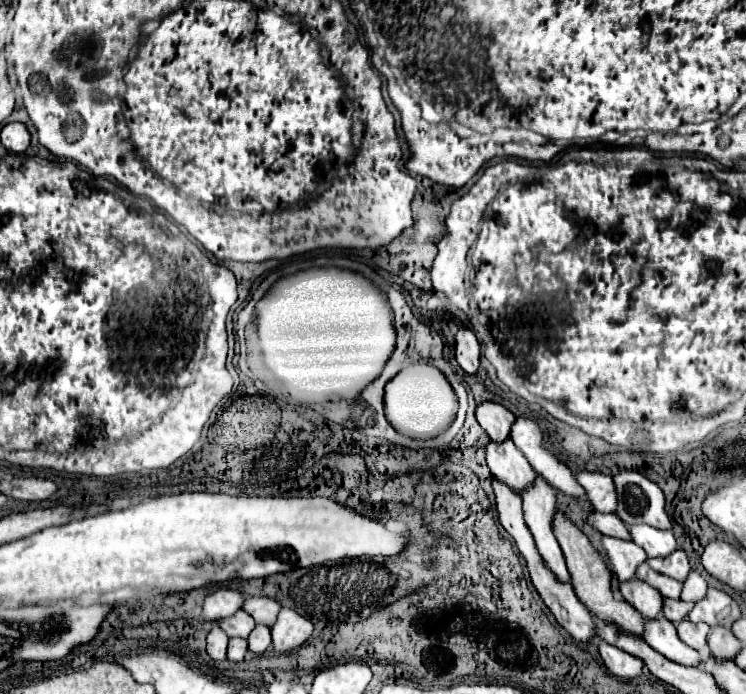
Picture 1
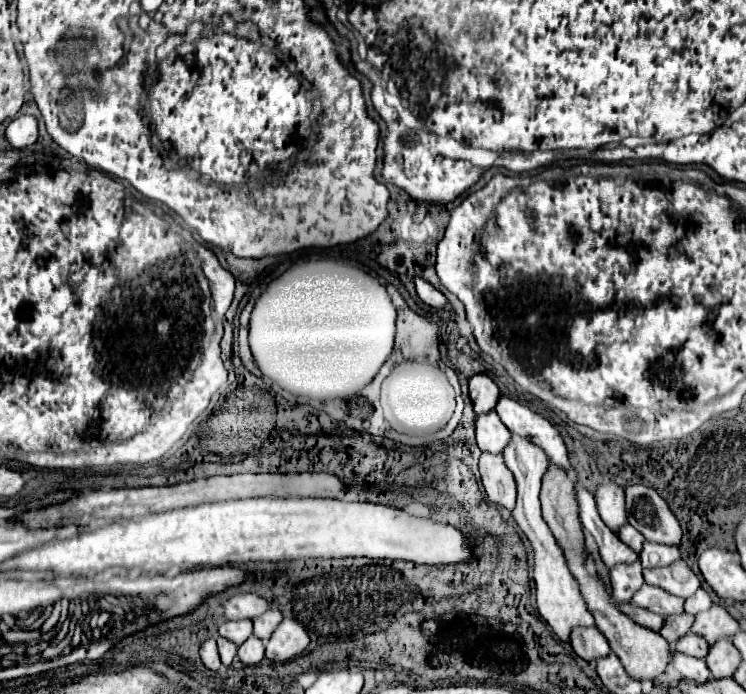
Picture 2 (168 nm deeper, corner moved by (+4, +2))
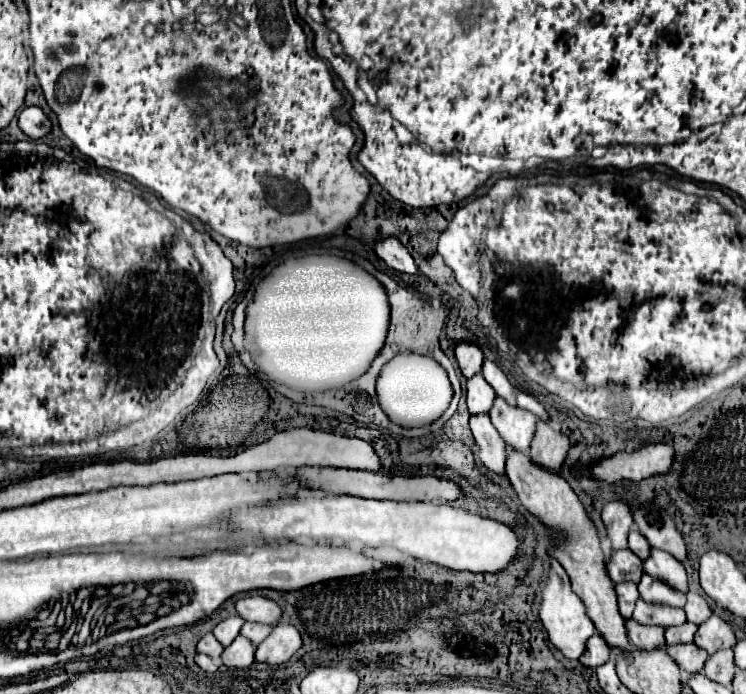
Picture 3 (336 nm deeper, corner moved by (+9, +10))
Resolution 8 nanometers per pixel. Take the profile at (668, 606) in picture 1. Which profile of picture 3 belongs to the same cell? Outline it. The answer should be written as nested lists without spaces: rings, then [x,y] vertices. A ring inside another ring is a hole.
[[[685,622],[681,626],[669,626],[665,630],[665,642],[669,646],[673,644],[683,644],[683,642],[693,642],[693,634],[695,634],[697,626],[693,622]]]

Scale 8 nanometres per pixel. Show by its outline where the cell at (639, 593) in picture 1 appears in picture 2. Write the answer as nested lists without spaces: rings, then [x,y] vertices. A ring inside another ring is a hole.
[[[620,604],[620,610],[622,614],[630,616],[630,620],[634,620],[638,626],[644,626],[644,628],[650,628],[654,632],[658,632],[664,624],[664,618],[650,612],[650,610],[644,610],[644,608],[638,608],[638,606],[632,606],[632,604]]]

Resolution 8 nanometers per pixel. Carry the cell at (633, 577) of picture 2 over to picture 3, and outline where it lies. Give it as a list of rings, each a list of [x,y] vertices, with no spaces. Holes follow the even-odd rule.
[[[617,582],[615,584],[615,594],[619,602],[619,612],[623,618],[631,618],[633,614],[633,604],[639,598],[637,584],[635,582]]]

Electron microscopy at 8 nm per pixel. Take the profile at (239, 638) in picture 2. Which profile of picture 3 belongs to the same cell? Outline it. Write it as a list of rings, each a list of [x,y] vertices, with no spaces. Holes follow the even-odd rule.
[[[231,616],[231,618],[221,620],[221,622],[215,626],[213,634],[215,634],[215,638],[217,638],[223,646],[229,646],[229,644],[235,640],[235,636],[239,634],[239,630],[241,630],[243,624],[245,624],[245,620],[243,620],[241,616]]]

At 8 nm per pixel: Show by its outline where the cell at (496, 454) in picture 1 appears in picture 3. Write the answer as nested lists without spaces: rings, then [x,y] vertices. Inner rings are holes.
[[[481,374],[473,376],[473,380],[467,380],[467,406],[471,416],[489,414],[493,408],[493,400],[495,392]]]

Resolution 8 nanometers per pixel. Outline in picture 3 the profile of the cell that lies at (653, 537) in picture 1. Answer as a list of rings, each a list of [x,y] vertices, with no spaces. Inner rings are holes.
[[[649,548],[649,558],[643,560],[643,570],[649,572],[651,576],[663,578],[665,582],[669,582],[669,586],[673,586],[681,592],[687,592],[685,568],[669,552],[663,552],[659,548]]]

